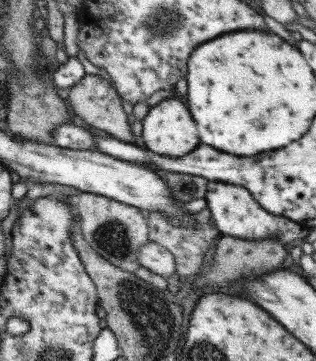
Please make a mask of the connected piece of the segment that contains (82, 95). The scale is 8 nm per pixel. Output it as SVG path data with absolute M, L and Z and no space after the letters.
M87 75L76 87L70 90L68 101L80 120L86 121L88 124L102 129L102 131L106 131L110 136L125 142L134 141L136 143L138 137L134 135L134 129L132 129L130 119L128 119L128 111L124 109L120 96L119 90L114 83L112 84L98 75Z

